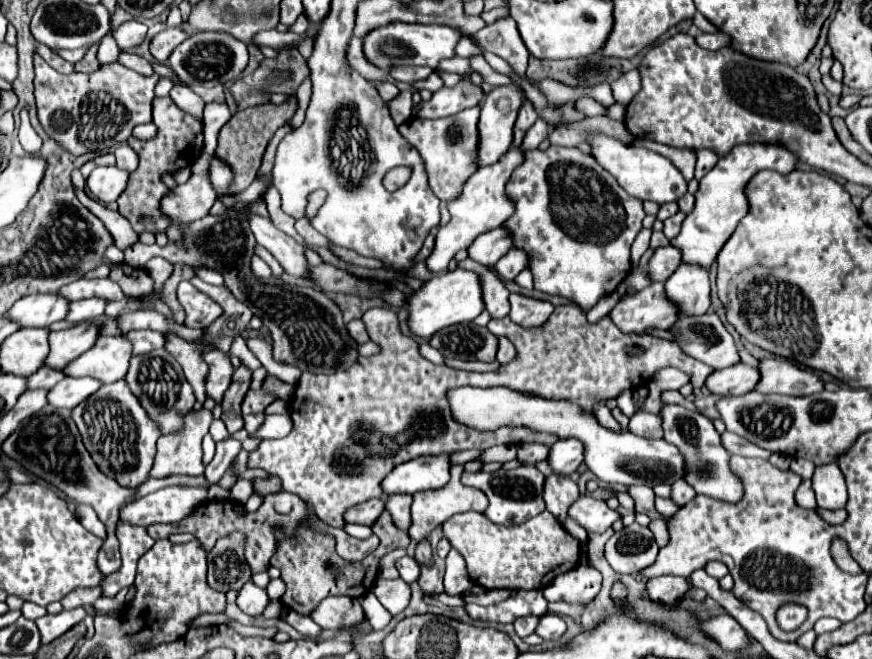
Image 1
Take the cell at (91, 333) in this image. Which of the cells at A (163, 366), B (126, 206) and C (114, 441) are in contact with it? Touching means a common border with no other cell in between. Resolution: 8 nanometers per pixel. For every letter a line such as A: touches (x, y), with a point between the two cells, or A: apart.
A: apart
B: apart
C: apart

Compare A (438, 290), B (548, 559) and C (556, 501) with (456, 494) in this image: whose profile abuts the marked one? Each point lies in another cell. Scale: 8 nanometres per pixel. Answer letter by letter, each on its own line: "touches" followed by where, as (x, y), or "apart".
A: apart
B: touches (462, 512)
C: apart

